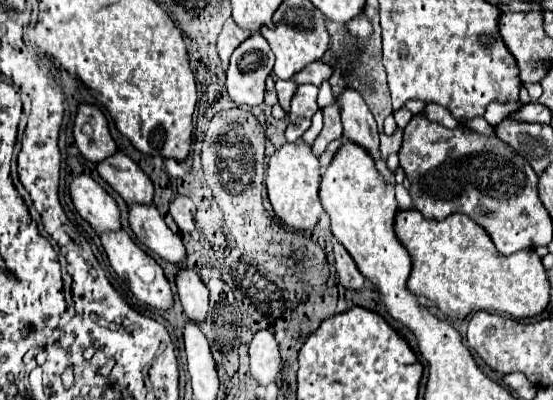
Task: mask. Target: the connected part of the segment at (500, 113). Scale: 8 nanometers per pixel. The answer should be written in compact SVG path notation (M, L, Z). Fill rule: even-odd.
M509 99L505 104L492 102L487 106L483 117L490 125L498 125L503 119L517 111L522 105L523 103L520 99L517 101Z

